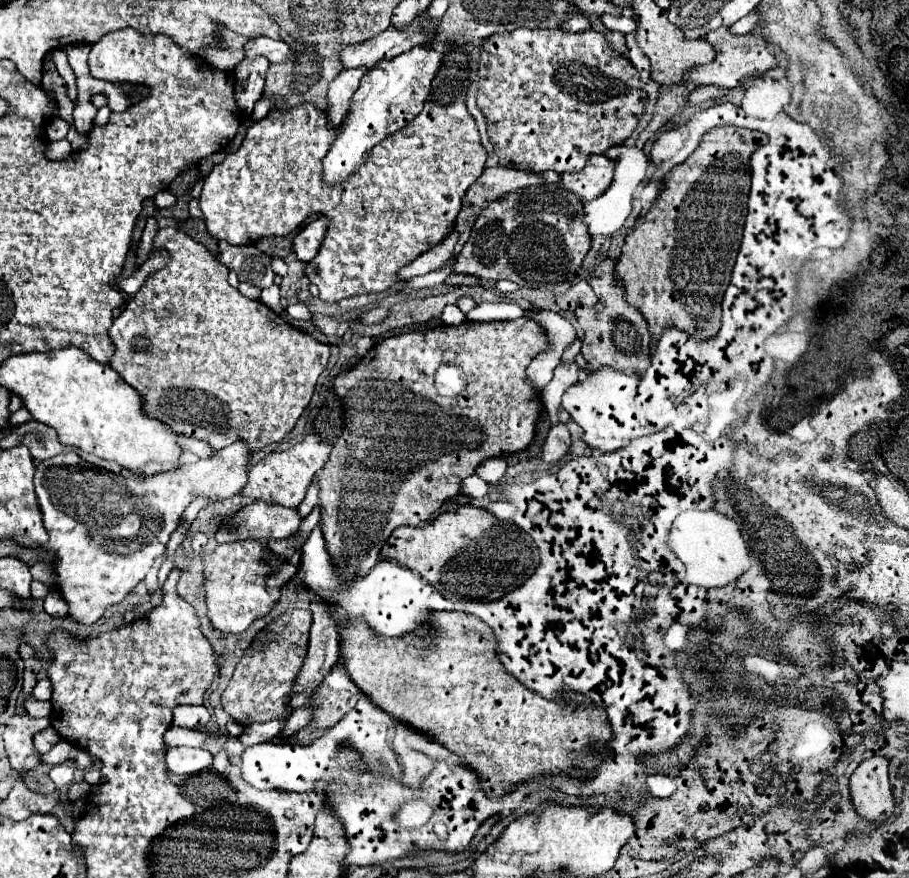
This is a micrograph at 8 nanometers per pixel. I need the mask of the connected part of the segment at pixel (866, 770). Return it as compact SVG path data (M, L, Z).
M873 755L865 759L851 775L851 797L857 813L865 817L867 821L885 821L893 813L893 795L891 795L891 783L887 777L889 761L881 755Z

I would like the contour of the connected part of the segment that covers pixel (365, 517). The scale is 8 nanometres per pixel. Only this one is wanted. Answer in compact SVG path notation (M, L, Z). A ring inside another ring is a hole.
M525 319L503 321L503 323L501 321L497 321L497 323L463 321L459 327L441 325L437 329L423 331L423 333L403 333L403 335L387 337L381 343L377 343L375 347L371 347L369 353L359 361L357 367L335 377L333 387L345 405L345 427L343 427L339 441L333 445L327 465L319 471L319 485L321 485L319 501L321 501L321 529L323 529L323 535L327 541L327 549L331 549L331 557L335 557L335 565L339 565L341 577L351 577L351 573L367 573L367 569L371 569L371 565L375 565L379 561L377 557L379 557L381 547L385 545L387 537L397 527L403 527L403 525L417 527L419 523L427 521L441 507L441 503L445 499L459 495L459 483L465 477L473 475L473 471L477 469L477 465L481 461L485 461L489 457L501 457L501 455L521 451L533 441L541 401L539 401L537 391L525 379L525 367L545 347L547 347L547 339L545 339L543 331L539 329L539 325L535 325L533 321L525 321ZM441 365L457 367L453 379L447 381L447 389L443 385L435 383L435 375Z

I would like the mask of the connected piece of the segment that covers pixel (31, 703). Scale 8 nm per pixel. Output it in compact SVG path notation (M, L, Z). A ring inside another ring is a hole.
M33 695L31 697L27 697L27 701L25 701L25 709L27 709L27 715L31 717L31 719L41 719L41 717L49 717L49 713L51 713L51 703L49 701L37 701Z

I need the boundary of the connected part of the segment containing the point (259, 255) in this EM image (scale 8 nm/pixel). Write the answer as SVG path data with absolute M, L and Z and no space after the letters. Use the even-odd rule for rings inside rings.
M227 241L219 243L219 261L233 269L239 275L239 281L251 283L259 289L267 289L273 285L273 269L271 257L265 255L255 245L249 247L235 247Z

